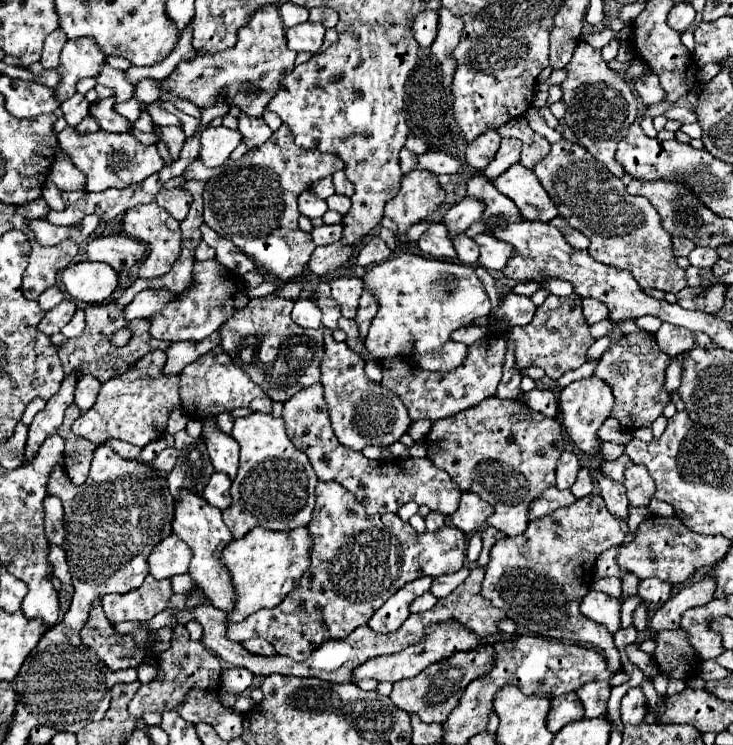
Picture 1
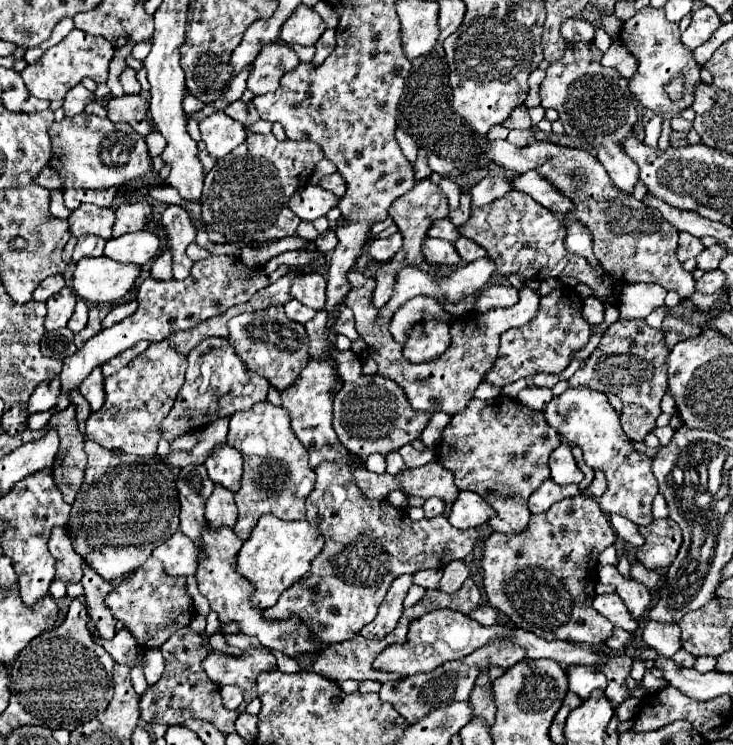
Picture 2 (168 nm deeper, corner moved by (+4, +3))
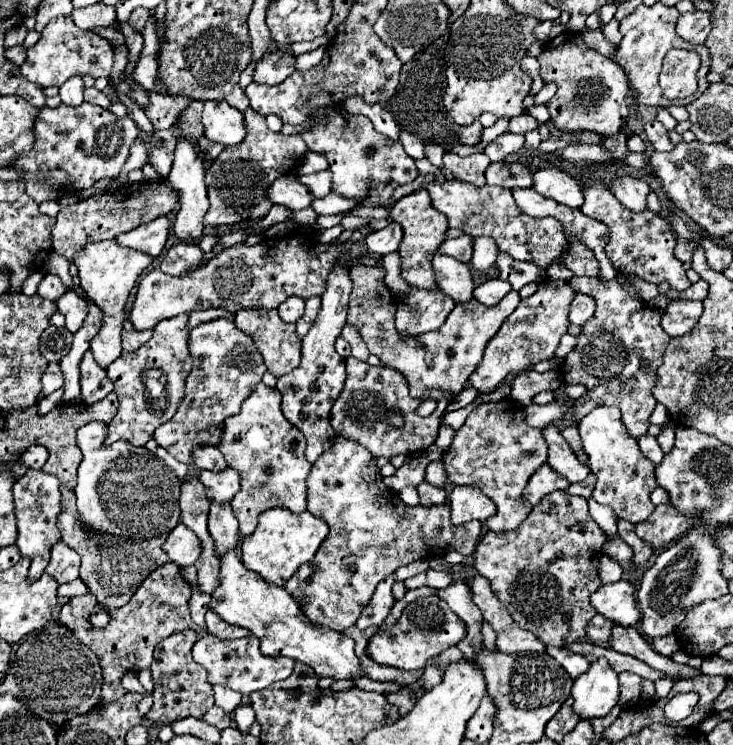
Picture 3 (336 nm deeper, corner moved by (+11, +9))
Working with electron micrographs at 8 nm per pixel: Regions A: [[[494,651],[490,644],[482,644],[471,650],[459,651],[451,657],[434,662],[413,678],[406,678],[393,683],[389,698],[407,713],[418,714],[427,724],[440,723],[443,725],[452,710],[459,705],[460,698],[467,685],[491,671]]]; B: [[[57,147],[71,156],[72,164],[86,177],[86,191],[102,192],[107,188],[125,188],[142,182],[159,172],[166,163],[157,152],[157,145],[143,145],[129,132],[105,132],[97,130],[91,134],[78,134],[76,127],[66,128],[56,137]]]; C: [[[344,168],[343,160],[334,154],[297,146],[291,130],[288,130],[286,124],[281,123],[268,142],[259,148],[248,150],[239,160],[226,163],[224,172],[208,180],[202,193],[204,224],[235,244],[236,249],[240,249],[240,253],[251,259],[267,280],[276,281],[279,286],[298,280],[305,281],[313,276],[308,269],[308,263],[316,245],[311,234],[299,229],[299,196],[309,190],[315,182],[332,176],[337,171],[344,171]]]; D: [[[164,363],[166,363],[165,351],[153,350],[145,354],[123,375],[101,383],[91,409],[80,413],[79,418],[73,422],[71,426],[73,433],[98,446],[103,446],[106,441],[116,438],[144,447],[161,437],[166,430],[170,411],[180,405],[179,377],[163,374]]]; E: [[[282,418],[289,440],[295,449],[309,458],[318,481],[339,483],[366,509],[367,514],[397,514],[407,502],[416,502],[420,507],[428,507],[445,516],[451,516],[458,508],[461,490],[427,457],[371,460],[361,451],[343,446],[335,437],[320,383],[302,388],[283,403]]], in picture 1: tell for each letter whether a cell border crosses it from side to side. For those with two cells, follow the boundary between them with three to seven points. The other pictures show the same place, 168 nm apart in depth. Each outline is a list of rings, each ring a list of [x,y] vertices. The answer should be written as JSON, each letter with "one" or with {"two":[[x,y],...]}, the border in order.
{"A":"one","B":"one","C":"one","D":"one","E":"one"}

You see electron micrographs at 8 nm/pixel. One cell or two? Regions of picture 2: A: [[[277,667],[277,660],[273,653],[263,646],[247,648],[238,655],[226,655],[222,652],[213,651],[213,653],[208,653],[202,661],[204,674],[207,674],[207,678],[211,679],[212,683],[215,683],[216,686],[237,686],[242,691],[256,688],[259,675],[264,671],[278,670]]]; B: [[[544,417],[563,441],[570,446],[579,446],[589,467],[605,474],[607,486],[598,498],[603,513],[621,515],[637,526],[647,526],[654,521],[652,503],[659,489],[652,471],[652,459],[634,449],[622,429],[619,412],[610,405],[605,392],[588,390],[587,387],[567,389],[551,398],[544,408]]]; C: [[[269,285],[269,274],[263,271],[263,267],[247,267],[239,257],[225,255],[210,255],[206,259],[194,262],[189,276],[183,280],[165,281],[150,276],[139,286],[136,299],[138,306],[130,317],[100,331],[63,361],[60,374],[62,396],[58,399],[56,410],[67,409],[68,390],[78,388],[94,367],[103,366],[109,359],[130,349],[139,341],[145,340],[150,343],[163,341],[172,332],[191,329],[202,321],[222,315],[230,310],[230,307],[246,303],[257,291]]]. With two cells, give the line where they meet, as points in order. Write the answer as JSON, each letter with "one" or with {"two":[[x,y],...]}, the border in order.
{"A":"one","B":"one","C":"one"}

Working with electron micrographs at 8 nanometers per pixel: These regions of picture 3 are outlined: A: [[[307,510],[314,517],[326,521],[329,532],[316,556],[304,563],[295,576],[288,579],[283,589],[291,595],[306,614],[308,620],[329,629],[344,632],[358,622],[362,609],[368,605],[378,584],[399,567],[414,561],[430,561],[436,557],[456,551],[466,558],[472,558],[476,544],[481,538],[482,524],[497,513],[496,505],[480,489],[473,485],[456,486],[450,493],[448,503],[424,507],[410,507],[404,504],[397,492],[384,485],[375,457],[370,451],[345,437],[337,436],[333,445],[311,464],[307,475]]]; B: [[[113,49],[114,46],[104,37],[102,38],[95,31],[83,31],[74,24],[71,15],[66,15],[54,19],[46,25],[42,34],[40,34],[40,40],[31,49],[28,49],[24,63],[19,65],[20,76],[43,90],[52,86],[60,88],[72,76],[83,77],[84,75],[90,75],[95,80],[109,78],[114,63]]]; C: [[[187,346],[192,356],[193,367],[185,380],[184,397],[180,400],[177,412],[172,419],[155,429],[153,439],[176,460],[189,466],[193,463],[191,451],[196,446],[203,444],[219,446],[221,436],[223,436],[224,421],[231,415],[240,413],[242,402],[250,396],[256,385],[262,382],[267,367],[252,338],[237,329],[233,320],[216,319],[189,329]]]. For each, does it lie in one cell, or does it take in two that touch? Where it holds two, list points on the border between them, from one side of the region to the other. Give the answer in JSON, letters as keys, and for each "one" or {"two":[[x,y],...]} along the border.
{"A":{"two":[[448,503],[450,521],[453,524],[457,525],[473,519],[483,522]]},"B":"one","C":"one"}

